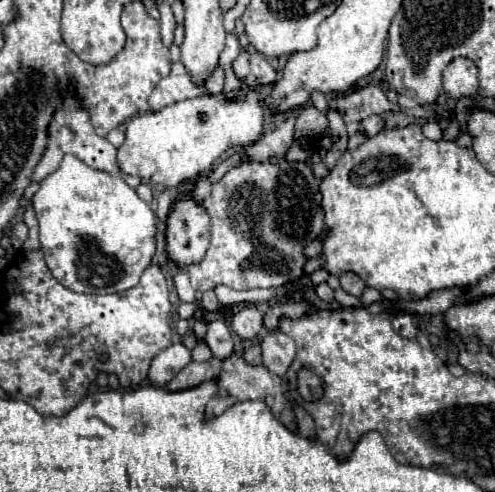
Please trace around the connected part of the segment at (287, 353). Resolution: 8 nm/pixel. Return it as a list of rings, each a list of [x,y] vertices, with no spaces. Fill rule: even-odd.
[[[271,331],[261,341],[263,347],[263,365],[277,377],[287,379],[287,371],[295,361],[295,341],[281,331]]]

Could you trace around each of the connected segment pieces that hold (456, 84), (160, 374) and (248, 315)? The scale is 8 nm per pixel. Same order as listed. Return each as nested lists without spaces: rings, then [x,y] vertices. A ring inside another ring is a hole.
[[[457,57],[451,61],[443,71],[443,91],[445,95],[459,99],[459,97],[473,97],[477,93],[477,69],[471,61]]]
[[[173,343],[151,361],[149,379],[153,381],[153,385],[165,387],[189,361],[191,351],[183,343]]]
[[[253,305],[239,307],[233,313],[231,327],[241,339],[255,339],[263,327],[263,315]]]

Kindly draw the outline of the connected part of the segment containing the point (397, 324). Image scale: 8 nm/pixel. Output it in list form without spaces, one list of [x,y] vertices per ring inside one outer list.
[[[399,313],[393,317],[393,329],[401,335],[401,337],[409,337],[413,339],[417,335],[417,323],[413,321],[411,315],[405,315],[405,313]]]

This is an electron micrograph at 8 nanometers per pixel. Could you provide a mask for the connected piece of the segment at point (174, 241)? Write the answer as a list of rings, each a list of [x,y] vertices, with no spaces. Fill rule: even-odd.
[[[189,189],[185,197],[171,207],[171,213],[167,217],[167,257],[177,265],[185,267],[189,263],[197,263],[203,259],[207,245],[209,245],[209,217],[207,211],[201,207],[201,203],[189,199]]]

